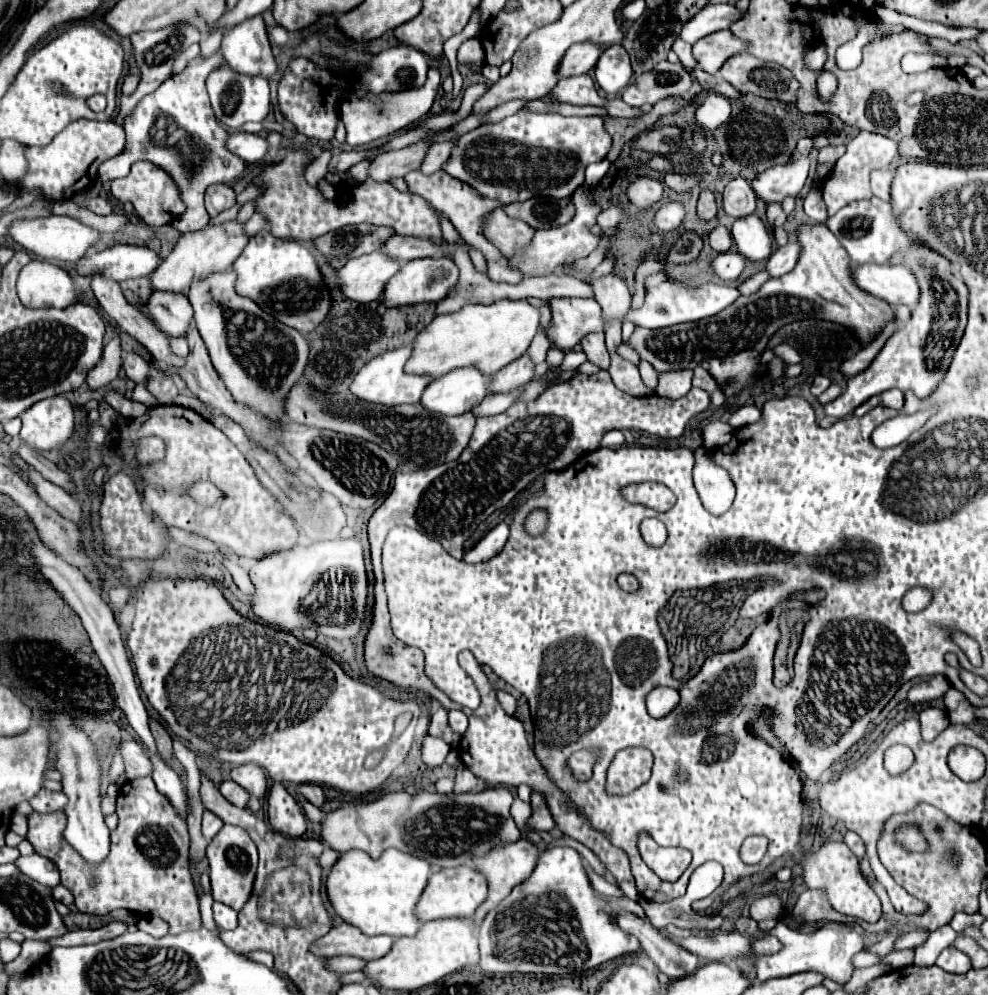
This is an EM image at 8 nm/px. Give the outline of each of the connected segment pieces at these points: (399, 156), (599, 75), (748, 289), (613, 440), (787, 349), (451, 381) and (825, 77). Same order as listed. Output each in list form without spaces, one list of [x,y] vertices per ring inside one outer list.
[[[433,134],[403,150],[393,150],[377,156],[377,160],[369,166],[369,178],[375,182],[389,182],[391,178],[403,178],[411,170],[419,170],[431,136]]]
[[[617,44],[605,48],[605,54],[601,54],[595,66],[595,80],[601,86],[601,90],[607,96],[615,96],[623,88],[627,88],[631,76],[633,76],[633,70],[625,48]]]
[[[759,272],[759,274],[755,274],[755,276],[751,276],[749,280],[745,280],[741,286],[739,286],[739,292],[743,294],[743,296],[749,296],[749,294],[755,294],[767,280],[769,280],[771,276],[767,274],[767,272]]]
[[[611,430],[607,432],[603,438],[601,438],[601,444],[599,448],[613,448],[613,446],[623,446],[625,442],[625,436],[621,430]]]
[[[782,343],[781,346],[777,346],[777,348],[775,348],[775,354],[781,356],[783,360],[787,360],[787,364],[801,362],[801,354],[797,352],[797,348],[787,343]]]
[[[473,366],[451,370],[427,386],[421,404],[427,410],[441,412],[445,416],[471,412],[489,394],[491,380],[493,376],[487,376]]]
[[[821,74],[821,80],[819,80],[819,92],[821,92],[823,96],[831,96],[835,88],[837,88],[837,80],[833,78],[833,74]]]

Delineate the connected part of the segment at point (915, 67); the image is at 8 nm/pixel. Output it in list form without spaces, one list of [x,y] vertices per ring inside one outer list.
[[[907,53],[901,60],[901,67],[906,73],[921,72],[923,69],[944,68],[947,66],[947,59],[928,53]]]

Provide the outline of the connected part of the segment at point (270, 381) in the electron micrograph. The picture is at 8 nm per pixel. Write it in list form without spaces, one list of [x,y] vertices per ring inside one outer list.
[[[233,270],[213,272],[201,280],[193,280],[187,296],[195,310],[197,330],[209,350],[211,362],[237,402],[251,404],[261,414],[283,418],[277,414],[285,390],[301,378],[309,358],[307,340],[293,328],[265,314],[251,298],[235,292],[237,274]]]

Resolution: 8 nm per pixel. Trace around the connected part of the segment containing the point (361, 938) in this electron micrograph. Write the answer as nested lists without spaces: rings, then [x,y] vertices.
[[[337,924],[325,938],[319,938],[311,948],[315,954],[325,956],[359,956],[365,960],[383,958],[393,946],[391,936],[367,936],[349,924]]]

